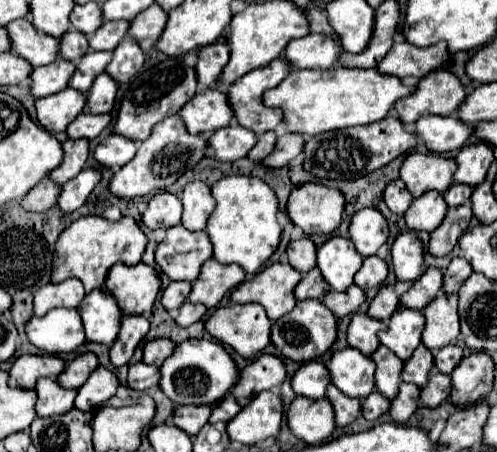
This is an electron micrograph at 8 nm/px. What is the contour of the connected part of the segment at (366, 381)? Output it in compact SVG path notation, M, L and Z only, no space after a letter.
M339 349L325 365L331 371L333 385L345 395L365 399L375 391L375 363L359 349Z

